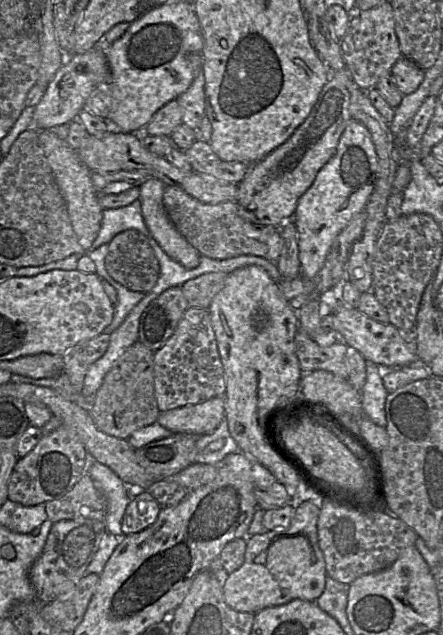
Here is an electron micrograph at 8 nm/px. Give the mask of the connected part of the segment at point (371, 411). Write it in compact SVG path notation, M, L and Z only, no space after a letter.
M367 361L366 381L361 390L363 414L379 426L386 426L385 402L388 392L382 380L383 369Z

